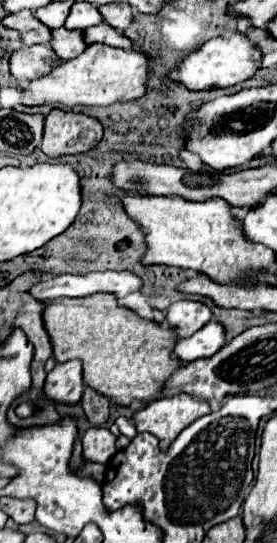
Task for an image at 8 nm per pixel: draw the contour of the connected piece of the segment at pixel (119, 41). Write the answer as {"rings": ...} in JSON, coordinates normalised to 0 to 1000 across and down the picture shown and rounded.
{"rings":[[[350,44],[350,48],[336,48],[336,52],[314,52],[314,55],[307,55],[307,77],[314,77],[314,81],[365,77],[365,81],[386,81],[386,85],[458,88],[458,92],[480,88],[473,74],[466,74],[444,59],[422,59],[415,52],[394,52],[394,44]]]}

